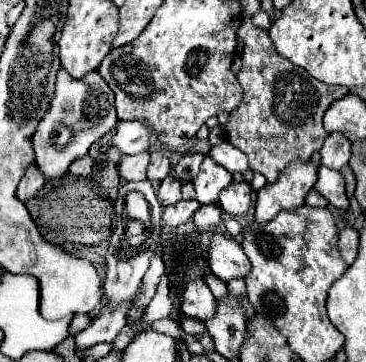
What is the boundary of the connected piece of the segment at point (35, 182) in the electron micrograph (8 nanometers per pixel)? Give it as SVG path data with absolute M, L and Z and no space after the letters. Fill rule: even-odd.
M31 164L31 166L27 168L27 172L25 172L25 176L23 176L21 182L19 182L17 198L19 198L21 202L27 202L29 198L33 198L33 196L41 190L43 184L45 184L45 178L43 178L41 170L37 168L37 164Z

